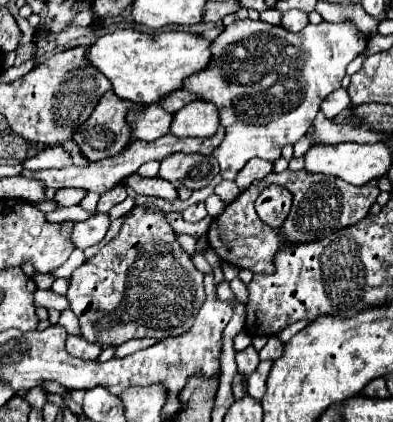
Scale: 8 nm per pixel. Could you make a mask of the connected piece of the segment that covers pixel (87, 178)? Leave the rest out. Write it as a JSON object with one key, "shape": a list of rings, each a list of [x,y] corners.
{"shape":[[[220,127],[216,131],[214,137],[208,137],[208,139],[194,139],[194,137],[188,137],[188,139],[180,139],[172,133],[164,135],[164,137],[158,137],[154,141],[132,141],[128,147],[124,147],[118,155],[112,155],[112,157],[106,157],[102,161],[96,161],[96,163],[88,163],[86,167],[76,167],[76,165],[70,165],[70,167],[64,167],[64,169],[42,169],[42,171],[28,171],[24,169],[22,175],[24,177],[36,177],[40,181],[46,183],[46,197],[52,199],[54,193],[62,187],[84,187],[88,191],[96,191],[96,193],[104,193],[106,189],[114,187],[116,183],[120,183],[124,177],[130,177],[138,171],[138,167],[146,161],[152,161],[152,159],[164,159],[172,153],[178,153],[178,151],[184,151],[184,153],[202,153],[202,155],[212,155],[212,151],[222,143],[224,139],[224,133],[226,129]]]}

